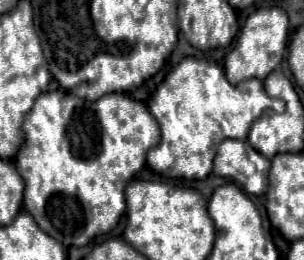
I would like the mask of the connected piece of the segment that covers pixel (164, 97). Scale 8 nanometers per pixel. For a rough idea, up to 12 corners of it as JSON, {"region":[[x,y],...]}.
{"region":[[186,56],[148,102],[162,132],[148,166],[202,180],[208,152],[246,140],[270,106],[258,78],[230,84]]}

